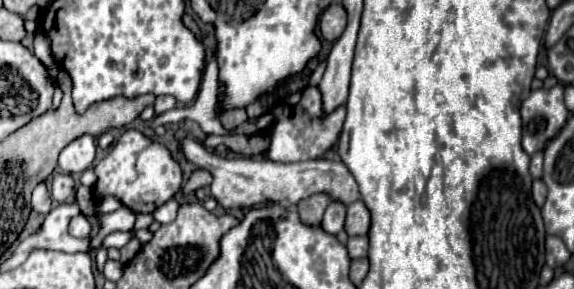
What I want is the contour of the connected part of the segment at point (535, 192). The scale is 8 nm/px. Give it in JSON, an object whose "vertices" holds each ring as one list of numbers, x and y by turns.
{"vertices":[[534,180,534,186,532,186,532,198,534,198,534,202,536,202,538,208,544,206,544,202,546,202,546,194,548,194,546,184,544,184,542,180]]}

